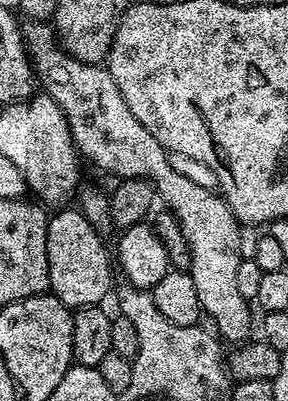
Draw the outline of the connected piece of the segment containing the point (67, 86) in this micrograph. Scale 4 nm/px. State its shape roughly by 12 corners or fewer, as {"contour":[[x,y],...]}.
{"contour":[[26,21],[40,89],[77,153],[152,182],[187,236],[204,317],[226,343],[255,330],[239,292],[242,223],[179,175],[104,65]]}

